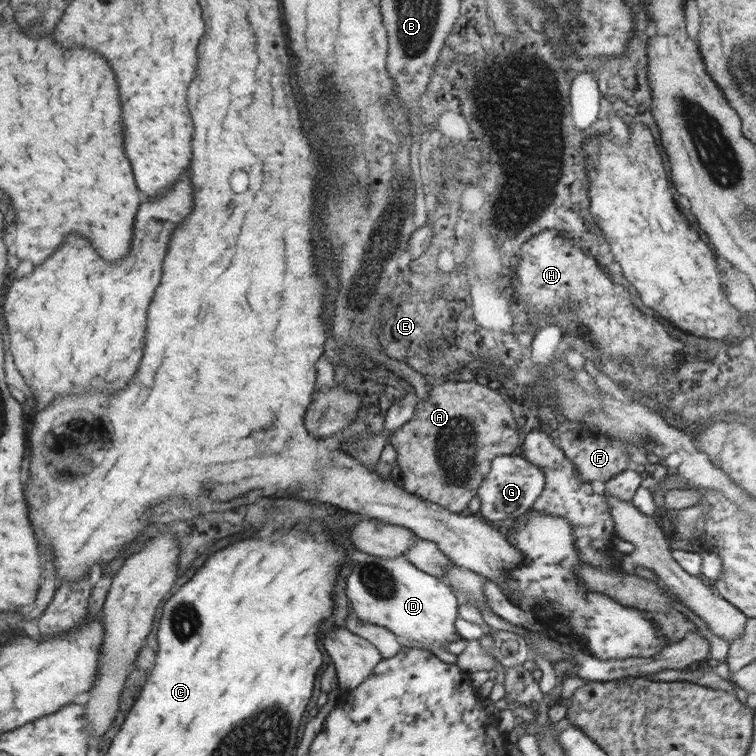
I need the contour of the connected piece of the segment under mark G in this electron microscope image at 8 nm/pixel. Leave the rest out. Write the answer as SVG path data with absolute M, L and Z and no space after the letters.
M500 455L491 462L490 472L483 478L477 496L480 500L482 519L493 522L512 522L525 514L540 496L545 485L544 473L525 458Z

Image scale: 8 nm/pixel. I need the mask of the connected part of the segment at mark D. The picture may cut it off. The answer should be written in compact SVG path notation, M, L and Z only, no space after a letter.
M405 555L396 559L384 559L375 556L364 556L366 560L356 562L356 568L346 578L346 594L352 603L356 616L361 622L377 624L394 633L402 648L444 648L446 643L456 641L454 622L458 618L458 602L454 592L426 572L420 571L406 559Z

